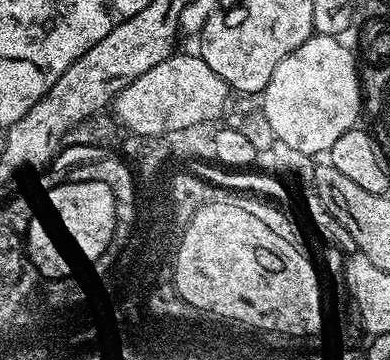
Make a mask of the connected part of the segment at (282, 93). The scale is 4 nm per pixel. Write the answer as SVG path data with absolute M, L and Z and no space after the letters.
M317 33L312 35L304 45L294 50L276 67L272 73L272 81L261 94L260 106L272 126L275 138L300 153L316 157L319 156L318 153L329 152L337 138L361 118L361 80L357 58L352 49L351 52L341 43L337 36Z

